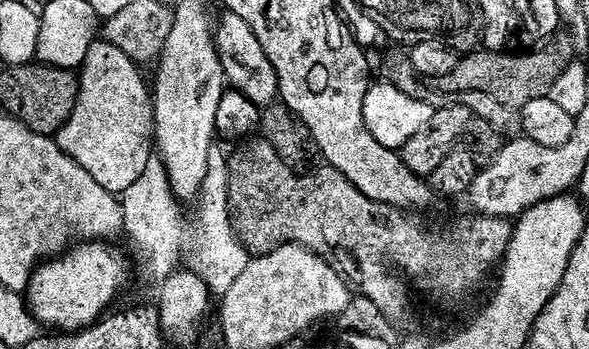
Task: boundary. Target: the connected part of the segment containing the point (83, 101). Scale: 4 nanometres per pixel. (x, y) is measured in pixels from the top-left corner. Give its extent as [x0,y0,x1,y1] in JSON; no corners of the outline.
[55,40,155,196]

